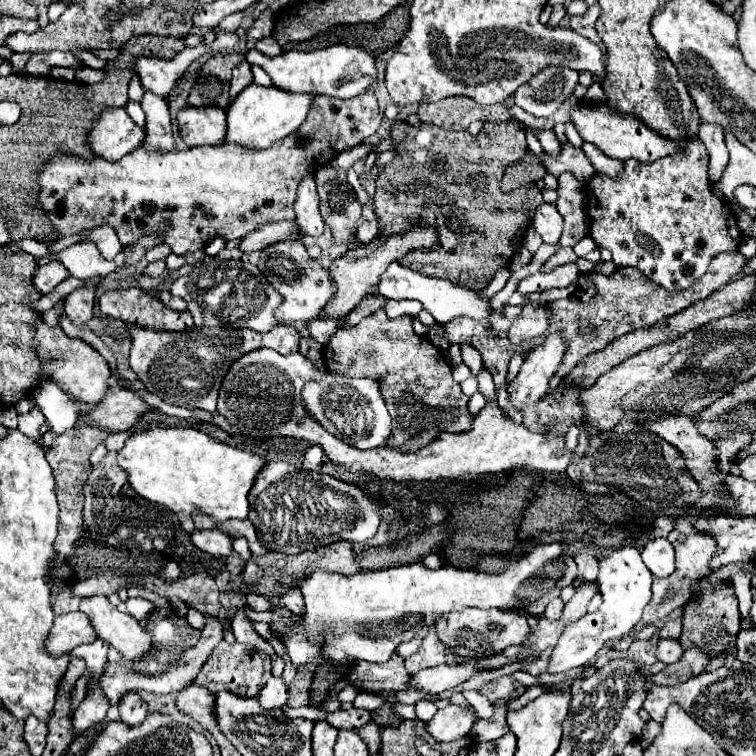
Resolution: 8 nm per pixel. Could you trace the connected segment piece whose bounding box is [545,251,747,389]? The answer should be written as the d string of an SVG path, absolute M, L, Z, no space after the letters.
M739 251L729 253L729 255L715 255L713 261L709 263L707 273L697 283L693 283L691 287L687 287L683 291L671 291L671 293L633 267L619 267L609 277L589 273L589 277L597 285L597 295L589 303L581 305L581 303L569 301L569 299L559 299L559 301L551 303L551 327L545 335L561 331L567 339L567 351L565 351L561 367L557 369L557 373L553 375L553 379L549 383L549 387L551 389L559 387L563 383L563 379L571 373L571 369L575 369L575 365L583 357L587 357L595 351L601 351L617 337L621 337L629 331L641 329L641 327L651 327L653 323L683 311L685 307L693 305L695 301L705 299L707 295L711 295L713 291L717 291L719 287L723 287L725 283L735 279L741 273L741 269L745 267L745 263L747 263L747 259Z

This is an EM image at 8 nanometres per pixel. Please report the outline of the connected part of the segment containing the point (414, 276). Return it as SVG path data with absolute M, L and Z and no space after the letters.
M391 263L389 265L389 271L385 271L385 275L381 275L381 283L377 285L377 289L379 289L381 295L385 295L389 299L397 299L397 301L415 299L415 301L419 301L435 317L435 321L441 323L441 325L449 323L455 317L471 317L475 321L481 321L481 319L489 319L489 315L493 313L491 299L481 295L481 291L471 289L467 285L453 283L449 279L423 277L423 275L403 267L399 263Z

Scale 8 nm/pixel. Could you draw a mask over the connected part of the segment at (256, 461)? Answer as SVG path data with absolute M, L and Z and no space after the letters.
M153 427L131 435L119 451L117 463L129 473L129 483L141 497L187 515L197 507L217 521L247 519L247 495L267 465L251 451L229 447L199 429L183 427Z

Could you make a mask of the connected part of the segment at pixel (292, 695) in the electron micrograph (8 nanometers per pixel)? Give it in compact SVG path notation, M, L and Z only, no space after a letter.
M305 665L297 671L297 677L289 685L289 699L287 699L289 707L305 707L311 703L309 687L311 687L313 673L315 673L313 669L315 669L315 665Z

